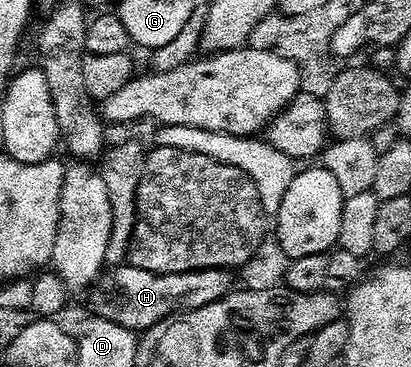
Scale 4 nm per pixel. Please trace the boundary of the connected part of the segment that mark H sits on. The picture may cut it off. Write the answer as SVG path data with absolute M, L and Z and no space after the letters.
M125 266L108 274L101 275L90 288L91 315L128 328L133 334L143 334L169 316L202 310L202 306L210 306L234 291L233 273L227 268L200 268L197 272L151 272Z

